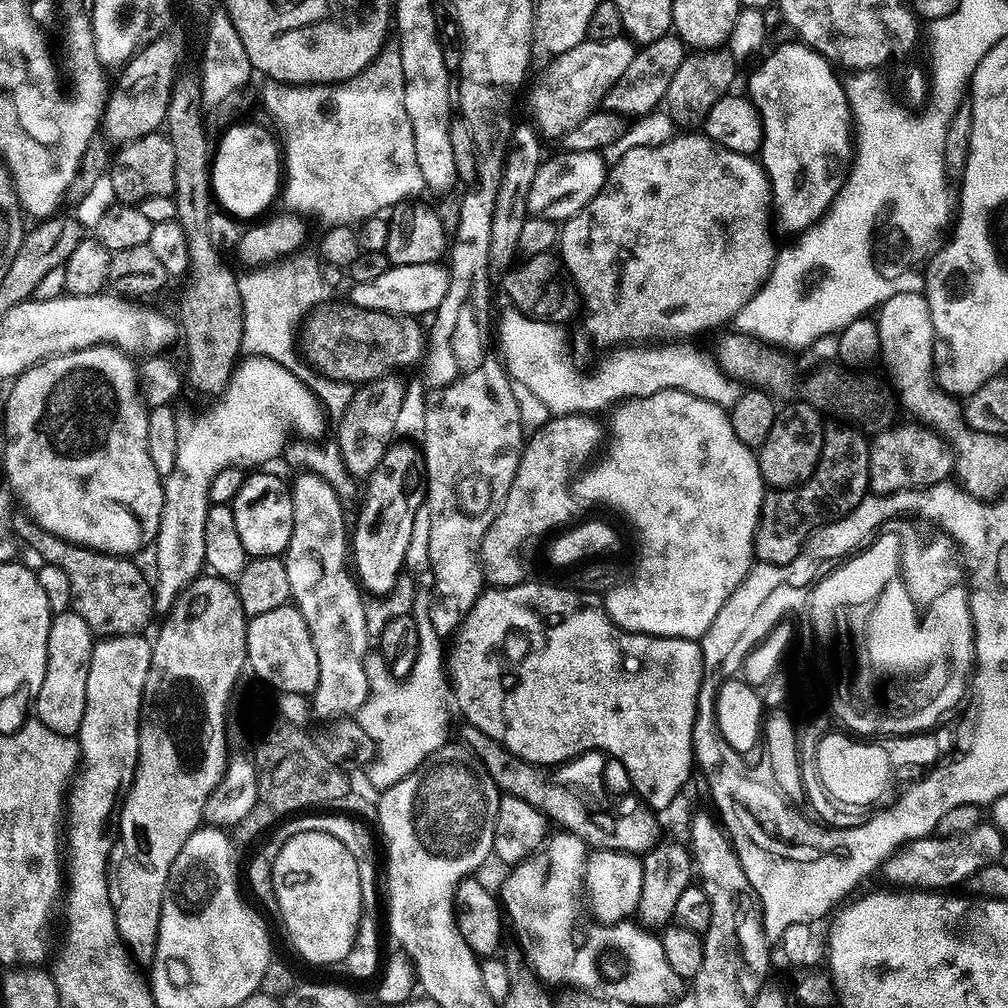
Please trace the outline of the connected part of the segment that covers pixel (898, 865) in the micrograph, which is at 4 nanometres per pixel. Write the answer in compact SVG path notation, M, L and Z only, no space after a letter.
M981 822L976 828L968 833L962 833L960 836L942 837L933 834L923 840L915 840L913 844L909 844L900 849L891 856L882 867L882 874L889 880L889 885L903 886L908 890L952 890L955 884L963 885L974 874L978 874L978 870L982 870L991 864L1001 863L1004 852L1004 844L1006 838L1001 832L995 828L990 822Z

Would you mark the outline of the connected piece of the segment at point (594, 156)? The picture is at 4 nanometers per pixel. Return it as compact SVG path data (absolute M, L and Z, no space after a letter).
M560 150L557 153L549 160L547 157L534 174L534 182L530 182L528 211L533 216L563 222L582 211L603 190L604 181L608 179L609 165L599 151Z

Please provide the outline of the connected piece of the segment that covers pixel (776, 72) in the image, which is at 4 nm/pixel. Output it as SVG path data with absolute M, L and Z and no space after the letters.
M803 42L795 43L784 44L777 52L770 53L757 66L746 89L753 108L760 114L760 124L764 127L764 137L758 145L758 161L768 173L768 185L772 187L774 224L791 234L803 232L824 215L848 177L854 155L852 111L841 77L836 77L837 69L822 53Z

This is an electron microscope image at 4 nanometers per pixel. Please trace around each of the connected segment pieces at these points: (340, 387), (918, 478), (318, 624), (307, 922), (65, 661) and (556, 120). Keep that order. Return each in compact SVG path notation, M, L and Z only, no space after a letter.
M296 254L270 265L249 269L245 271L248 273L238 278L243 308L242 350L247 355L266 357L283 368L295 371L299 379L312 389L321 407L331 417L338 418L352 401L355 387L321 376L309 365L302 364L298 353L300 325L312 309L325 301L325 294L328 293L328 287L320 274L319 259L315 255L304 255Z
M919 423L885 427L868 445L868 486L873 493L890 496L893 492L907 492L909 488L929 488L931 484L947 481L954 472L954 457L948 442L927 426Z
M307 470L301 472L301 476L290 480L294 530L282 559L286 578L290 578L291 603L300 611L302 618L306 618L310 638L314 640L314 651L318 654L318 686L311 693L310 701L313 710L324 720L336 720L339 716L355 717L368 697L366 658L370 651L370 637L366 626L366 596L350 571L350 526L344 522L344 510L340 506L342 498L318 474Z
M316 830L296 834L285 842L285 845L282 846L282 850L279 851L278 856L274 858L272 878L273 890L274 894L277 896L278 902L278 920L281 920L281 922L284 923L284 932L288 935L288 940L292 943L293 950L308 964L325 964L325 966L331 966L346 958L346 954L351 951L351 948L355 944L356 931L359 928L361 916L358 864L354 862L354 856L350 854L349 850L346 850L346 847L342 846L342 844L338 842L338 839L330 838L330 834L318 834Z
M74 611L57 612L52 617L48 639L46 678L34 701L34 716L50 730L63 736L76 736L86 710L86 676L90 674L90 654L94 633Z
M622 34L609 40L586 38L578 46L566 50L566 54L558 54L558 58L551 60L541 71L544 73L528 92L528 108L532 111L530 120L537 133L544 138L559 138L597 111L608 91L620 81L622 74L626 74L637 51L637 45Z

